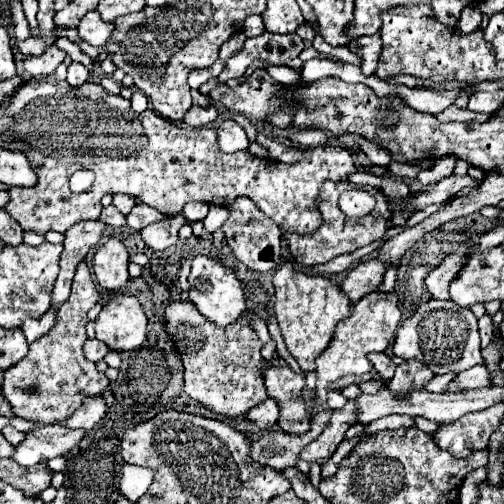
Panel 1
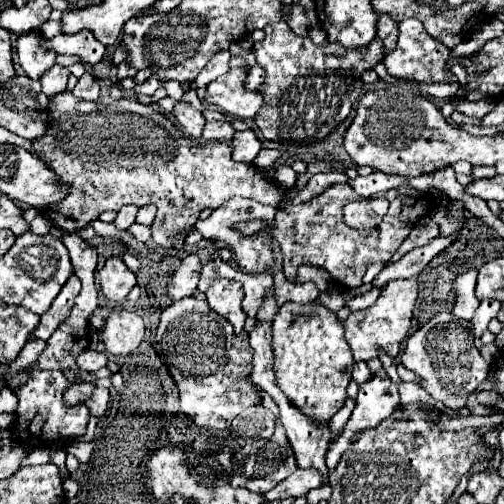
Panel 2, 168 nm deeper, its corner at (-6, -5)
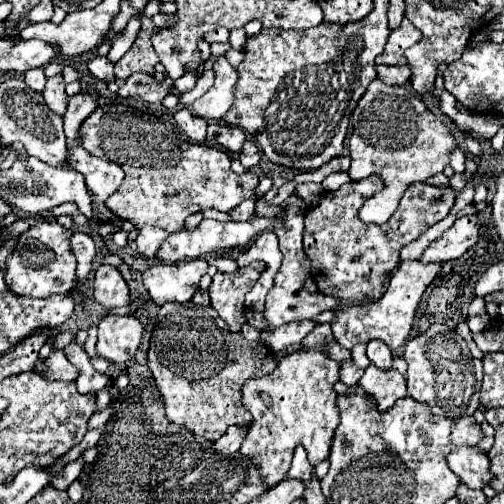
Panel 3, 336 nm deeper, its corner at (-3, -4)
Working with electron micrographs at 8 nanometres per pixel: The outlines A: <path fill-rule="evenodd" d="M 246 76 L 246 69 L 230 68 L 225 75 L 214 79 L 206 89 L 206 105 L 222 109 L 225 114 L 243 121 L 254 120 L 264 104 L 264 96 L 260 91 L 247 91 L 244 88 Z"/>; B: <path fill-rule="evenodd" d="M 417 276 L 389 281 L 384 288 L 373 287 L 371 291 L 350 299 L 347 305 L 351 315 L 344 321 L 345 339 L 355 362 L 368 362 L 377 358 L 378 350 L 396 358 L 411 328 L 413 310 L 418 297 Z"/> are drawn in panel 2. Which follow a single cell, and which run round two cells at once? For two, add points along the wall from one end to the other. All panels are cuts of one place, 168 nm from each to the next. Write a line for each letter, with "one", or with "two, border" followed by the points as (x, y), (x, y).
A: one
B: two, border (381, 289), (376, 297), (377, 299), (370, 306), (351, 312)

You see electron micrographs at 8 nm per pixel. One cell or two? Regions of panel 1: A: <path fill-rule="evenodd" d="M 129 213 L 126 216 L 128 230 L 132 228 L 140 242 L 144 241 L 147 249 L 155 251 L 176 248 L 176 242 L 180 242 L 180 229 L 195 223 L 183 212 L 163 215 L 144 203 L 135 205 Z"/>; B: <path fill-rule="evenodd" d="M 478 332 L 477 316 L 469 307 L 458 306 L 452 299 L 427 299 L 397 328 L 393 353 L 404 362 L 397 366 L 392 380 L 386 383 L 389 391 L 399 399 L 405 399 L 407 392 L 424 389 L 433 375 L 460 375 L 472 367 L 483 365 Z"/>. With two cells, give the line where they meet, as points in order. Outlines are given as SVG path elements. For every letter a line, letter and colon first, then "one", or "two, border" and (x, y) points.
A: two, border (167, 215), (164, 219), (149, 223), (136, 234)
B: two, border (404, 361), (416, 359), (422, 362), (433, 374)

